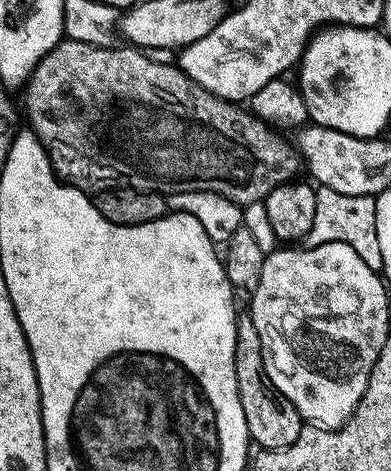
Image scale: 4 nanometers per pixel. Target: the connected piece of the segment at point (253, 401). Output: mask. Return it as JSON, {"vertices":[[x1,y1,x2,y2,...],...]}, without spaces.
{"vertices":[[239,322,235,326,235,369,241,410,245,410,248,437,254,443,256,440,260,444,258,447,263,450,288,448,290,444,297,442,297,434,301,434,305,421,299,417,293,402,285,399,269,382,263,361,261,338,257,334,257,326,249,322]]}

